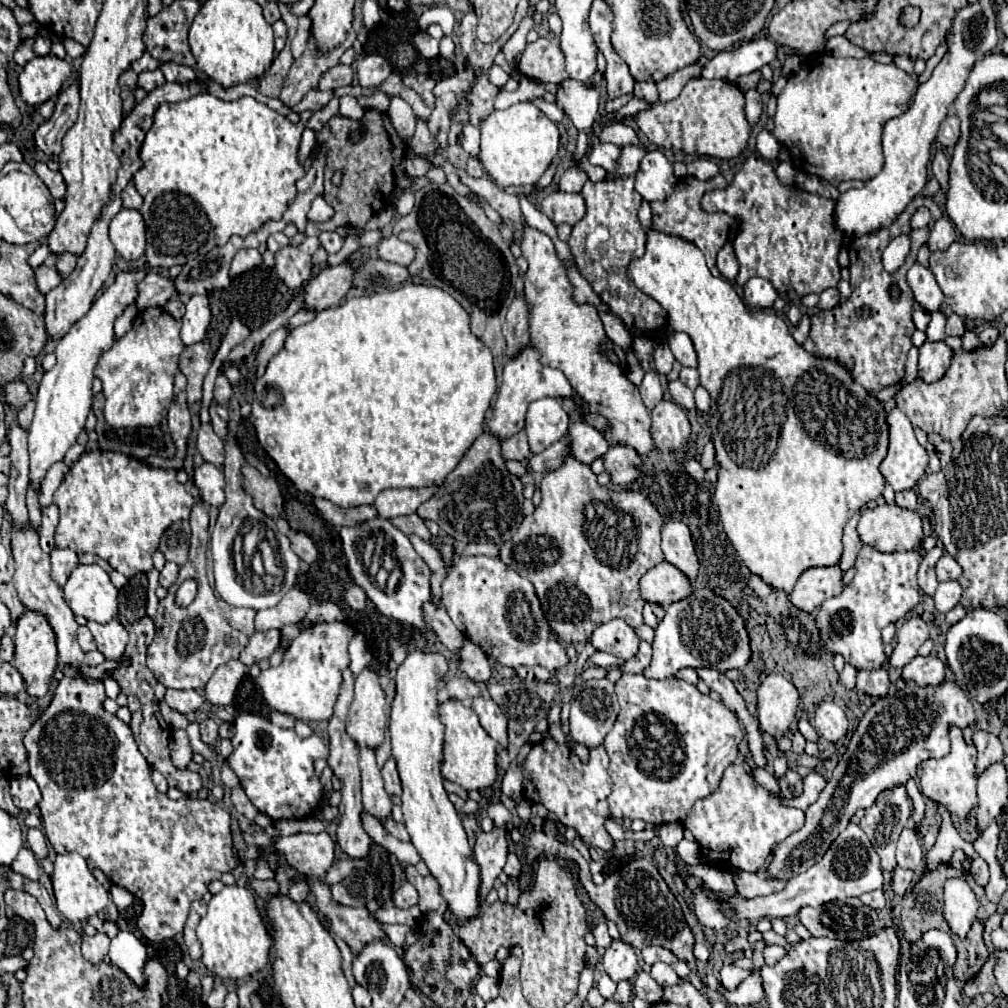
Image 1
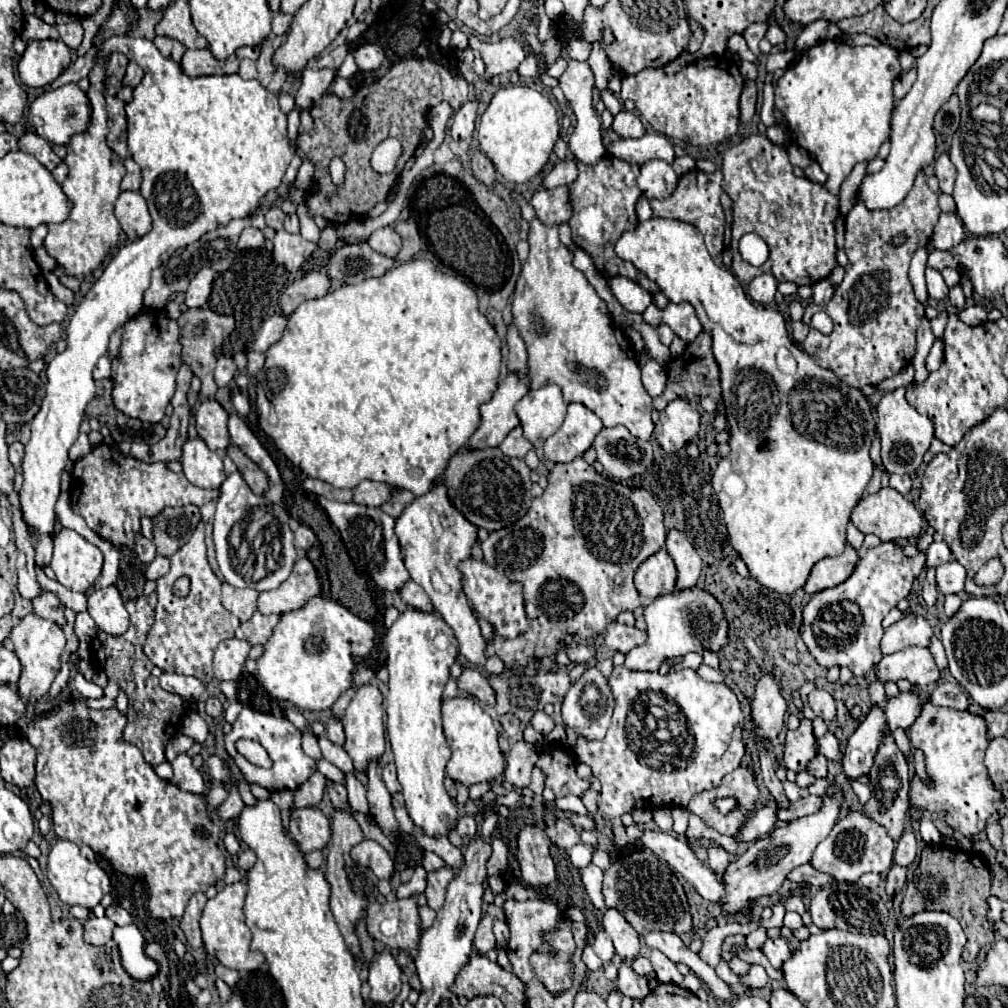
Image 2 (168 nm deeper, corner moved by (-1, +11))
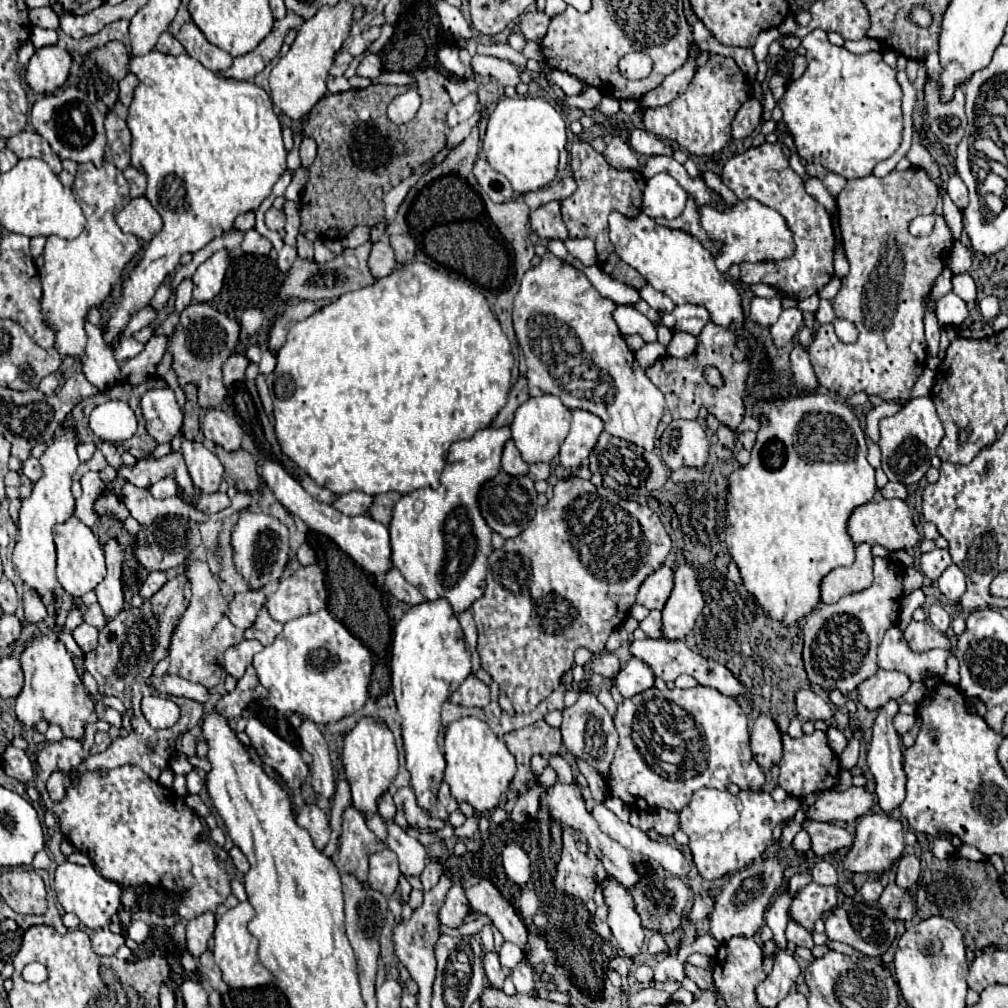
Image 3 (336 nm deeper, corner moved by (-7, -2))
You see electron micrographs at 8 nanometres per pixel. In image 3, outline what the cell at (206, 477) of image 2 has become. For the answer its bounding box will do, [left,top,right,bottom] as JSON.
[181,441,223,493]

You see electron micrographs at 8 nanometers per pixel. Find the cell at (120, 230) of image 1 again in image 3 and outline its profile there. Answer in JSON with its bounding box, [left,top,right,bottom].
[115,197,163,241]

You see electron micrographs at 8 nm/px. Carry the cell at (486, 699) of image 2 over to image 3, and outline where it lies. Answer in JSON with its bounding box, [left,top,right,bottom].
[449,675,491,707]

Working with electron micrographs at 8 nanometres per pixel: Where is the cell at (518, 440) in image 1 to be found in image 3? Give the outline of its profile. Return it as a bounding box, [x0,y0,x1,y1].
[501,441,529,475]

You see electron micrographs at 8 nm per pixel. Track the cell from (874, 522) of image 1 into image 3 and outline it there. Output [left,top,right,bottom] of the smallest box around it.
[847,499,921,551]

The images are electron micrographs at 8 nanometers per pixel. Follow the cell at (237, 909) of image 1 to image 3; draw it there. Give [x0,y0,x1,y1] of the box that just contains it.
[213,901,273,989]

